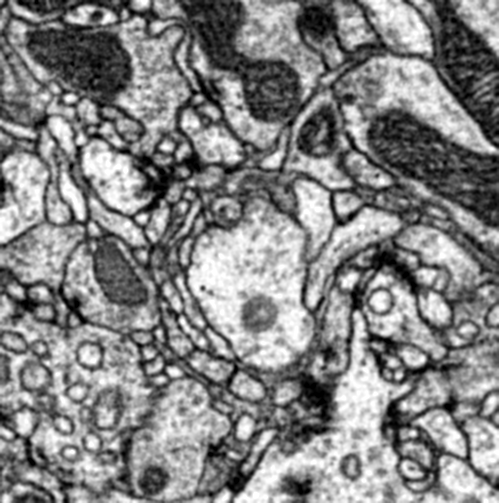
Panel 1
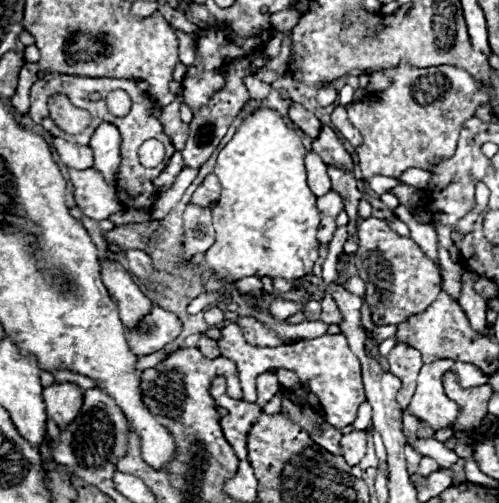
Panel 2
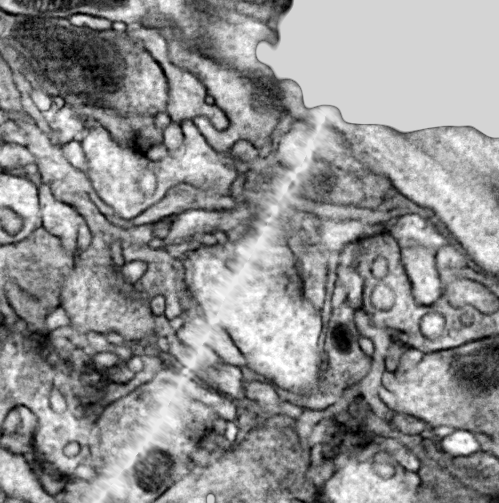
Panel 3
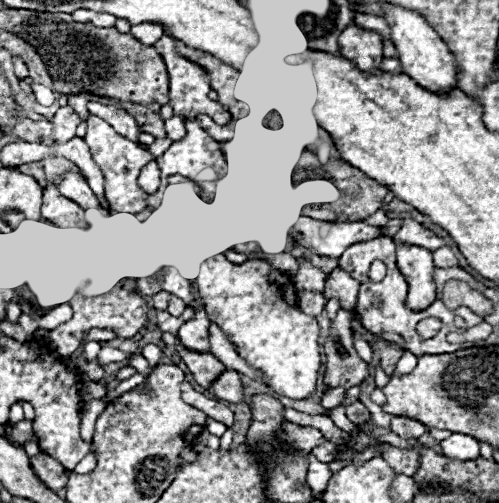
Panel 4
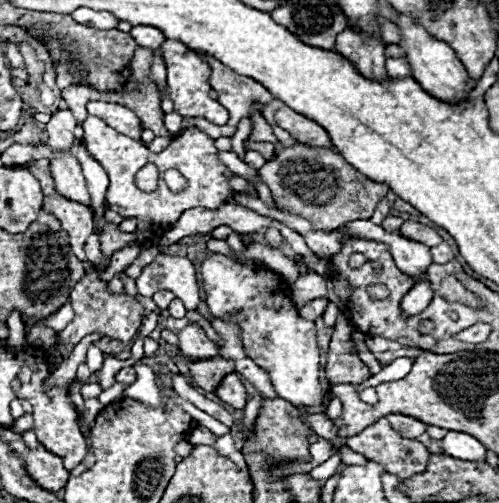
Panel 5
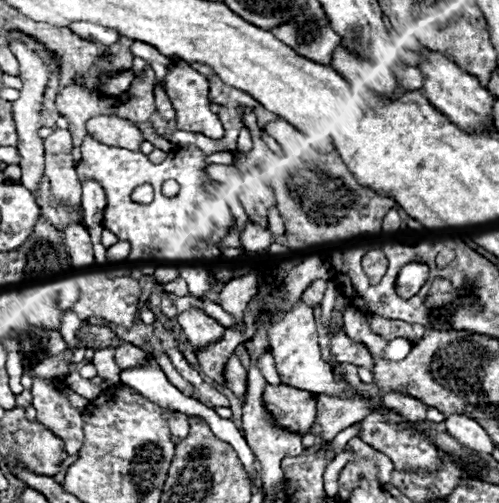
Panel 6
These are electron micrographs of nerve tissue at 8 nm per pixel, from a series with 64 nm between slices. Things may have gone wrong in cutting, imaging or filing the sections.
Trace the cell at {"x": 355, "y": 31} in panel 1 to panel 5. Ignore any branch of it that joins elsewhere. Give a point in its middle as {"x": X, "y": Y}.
{"x": 367, "y": 54}

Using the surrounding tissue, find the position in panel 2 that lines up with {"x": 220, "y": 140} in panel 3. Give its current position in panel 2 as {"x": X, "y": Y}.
{"x": 226, "y": 368}

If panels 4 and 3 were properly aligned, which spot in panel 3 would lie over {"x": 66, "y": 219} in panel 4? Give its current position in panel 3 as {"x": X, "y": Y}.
{"x": 63, "y": 223}

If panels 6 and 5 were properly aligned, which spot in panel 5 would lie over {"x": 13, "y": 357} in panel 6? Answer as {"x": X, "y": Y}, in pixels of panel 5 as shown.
{"x": 12, "y": 376}

